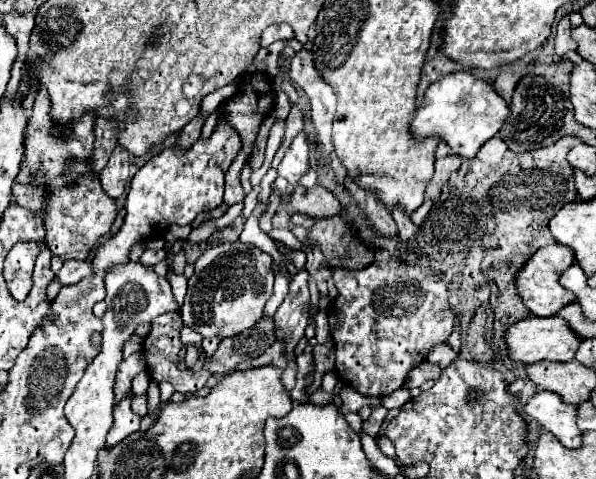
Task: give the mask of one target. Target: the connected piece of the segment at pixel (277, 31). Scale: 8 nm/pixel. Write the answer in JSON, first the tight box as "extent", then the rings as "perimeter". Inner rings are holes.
{"extent":[262,23,294,47],"perimeter":[[[286,23],[272,25],[272,27],[264,29],[264,33],[262,33],[262,47],[268,47],[278,39],[292,39],[292,37],[294,37],[294,33],[292,33],[290,25],[286,25]]]}

